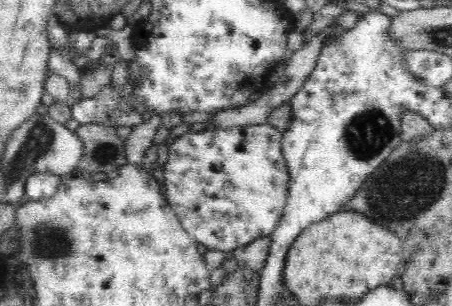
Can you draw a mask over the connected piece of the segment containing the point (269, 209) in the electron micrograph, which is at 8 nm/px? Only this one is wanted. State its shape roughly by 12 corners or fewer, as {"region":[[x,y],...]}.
{"region":[[275,126],[185,133],[166,200],[197,244],[275,231],[290,180]]}

